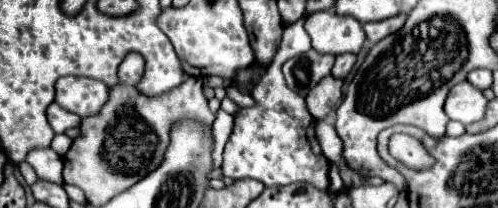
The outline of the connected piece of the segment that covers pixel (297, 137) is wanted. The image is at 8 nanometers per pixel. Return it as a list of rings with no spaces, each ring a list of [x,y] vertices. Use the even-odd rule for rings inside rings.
[[[303,19],[285,25],[283,39],[273,63],[265,69],[259,83],[253,87],[253,107],[239,109],[235,113],[233,133],[223,153],[223,173],[231,179],[257,179],[267,187],[289,185],[295,181],[311,181],[317,189],[331,191],[329,159],[323,155],[315,135],[317,121],[305,107],[305,99],[287,89],[281,65],[295,55],[311,49],[311,39],[303,29]]]

